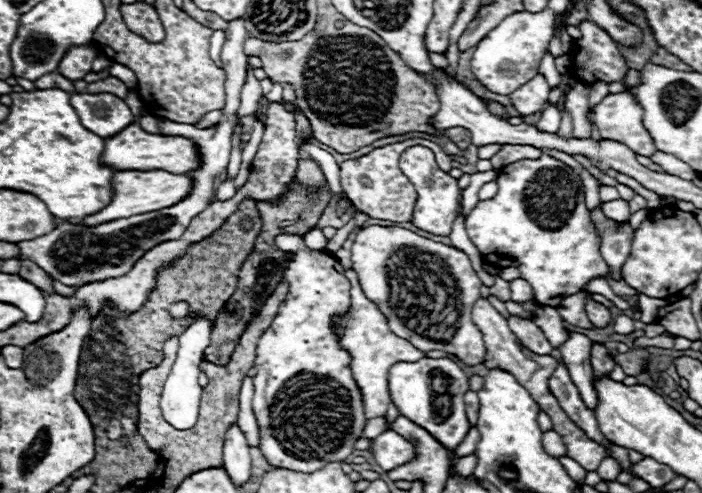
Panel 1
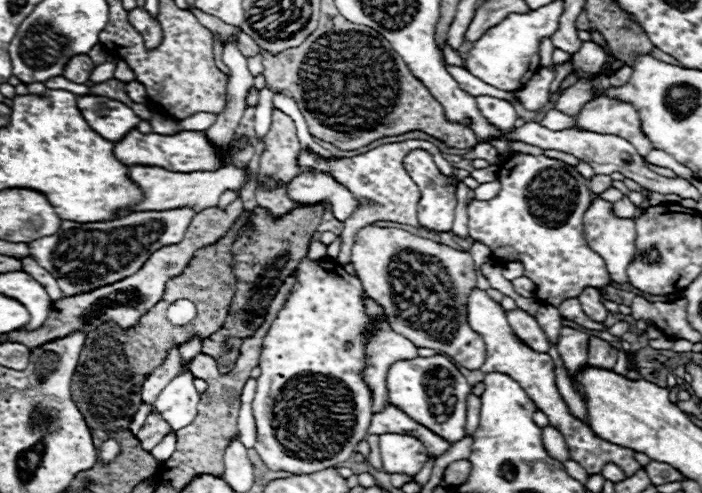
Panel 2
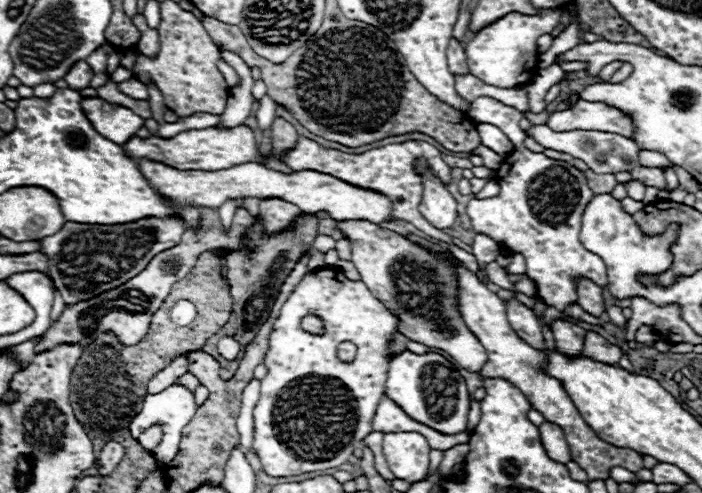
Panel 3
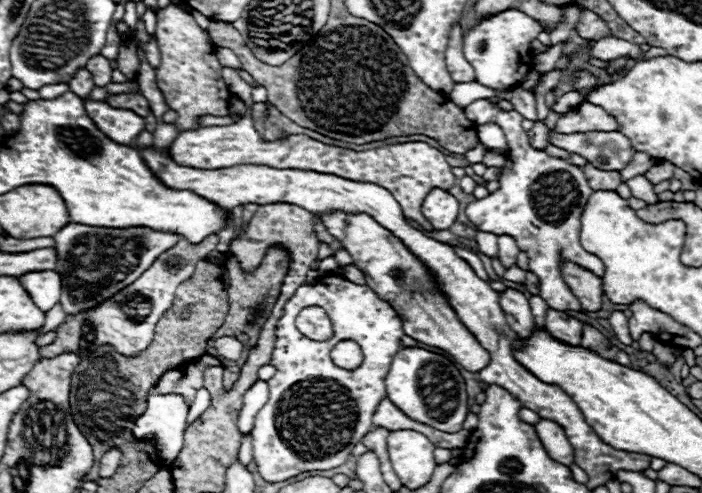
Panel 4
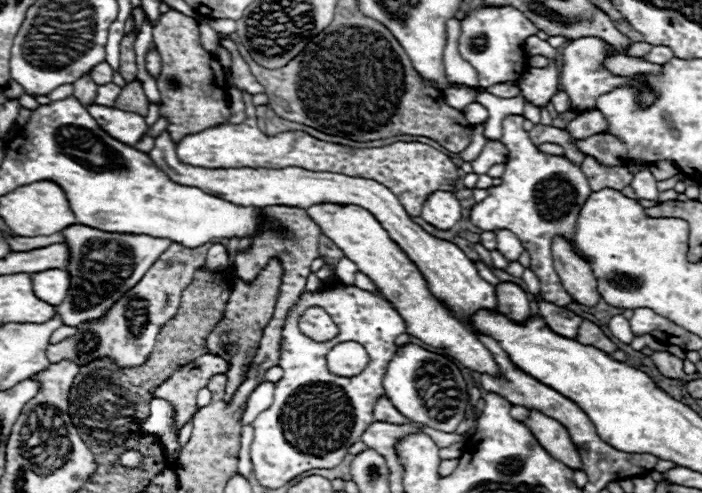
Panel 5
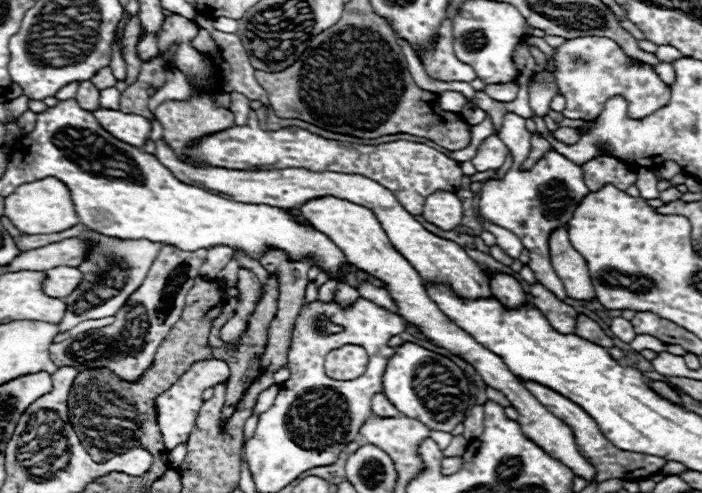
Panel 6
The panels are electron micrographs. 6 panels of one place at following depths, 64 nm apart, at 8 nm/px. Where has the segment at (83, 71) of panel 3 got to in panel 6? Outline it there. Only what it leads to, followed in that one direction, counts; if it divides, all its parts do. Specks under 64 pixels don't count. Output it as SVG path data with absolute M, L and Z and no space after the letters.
M80 82L80 90L76 94L76 102L88 110L88 112L94 112L100 108L100 92L92 86L92 82Z

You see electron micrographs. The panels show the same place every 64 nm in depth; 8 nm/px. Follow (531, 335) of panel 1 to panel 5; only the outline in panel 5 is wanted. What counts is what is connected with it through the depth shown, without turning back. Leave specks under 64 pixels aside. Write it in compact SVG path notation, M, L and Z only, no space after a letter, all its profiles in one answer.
M500 282L496 286L498 308L504 314L510 314L514 320L524 320L530 314L530 300L528 294L514 282Z

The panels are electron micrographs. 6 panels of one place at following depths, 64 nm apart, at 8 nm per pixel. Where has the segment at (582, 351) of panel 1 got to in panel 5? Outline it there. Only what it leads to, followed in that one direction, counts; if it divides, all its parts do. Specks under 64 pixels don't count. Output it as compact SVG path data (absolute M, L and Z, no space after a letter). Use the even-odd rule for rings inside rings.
M536 294L534 300L540 304L540 316L544 318L544 322L550 326L552 332L560 334L560 336L568 336L568 338L576 338L578 334L578 326L582 322L580 316L576 316L572 310L568 308L560 308L554 306L552 302L544 300L542 294ZM554 310L566 310L566 312L554 312Z

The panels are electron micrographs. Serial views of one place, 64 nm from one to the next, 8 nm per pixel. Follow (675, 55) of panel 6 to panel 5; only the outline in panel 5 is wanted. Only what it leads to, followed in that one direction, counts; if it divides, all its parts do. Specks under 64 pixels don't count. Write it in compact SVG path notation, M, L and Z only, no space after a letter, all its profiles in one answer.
M654 46L646 58L648 58L648 62L654 64L666 64L668 60L674 58L674 52L668 46Z

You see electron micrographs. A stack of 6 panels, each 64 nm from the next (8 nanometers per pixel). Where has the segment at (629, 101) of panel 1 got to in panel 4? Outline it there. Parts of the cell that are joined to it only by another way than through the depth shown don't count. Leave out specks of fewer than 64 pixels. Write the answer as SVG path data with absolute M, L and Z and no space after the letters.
M582 102L580 106L576 106L570 112L566 112L558 120L558 124L556 124L554 130L562 132L562 134L566 134L566 132L578 134L578 132L588 131L609 132L617 131L618 124L600 106L590 104L590 102Z

